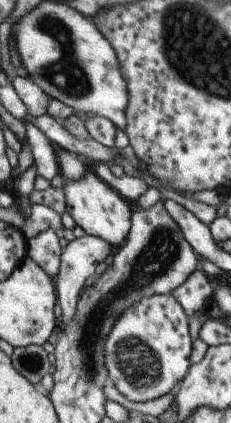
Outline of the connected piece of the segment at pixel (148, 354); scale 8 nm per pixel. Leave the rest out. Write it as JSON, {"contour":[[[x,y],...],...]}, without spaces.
{"contour":[[[169,292],[137,299],[112,324],[103,345],[107,377],[128,401],[144,403],[168,393],[190,367],[188,316]]]}

